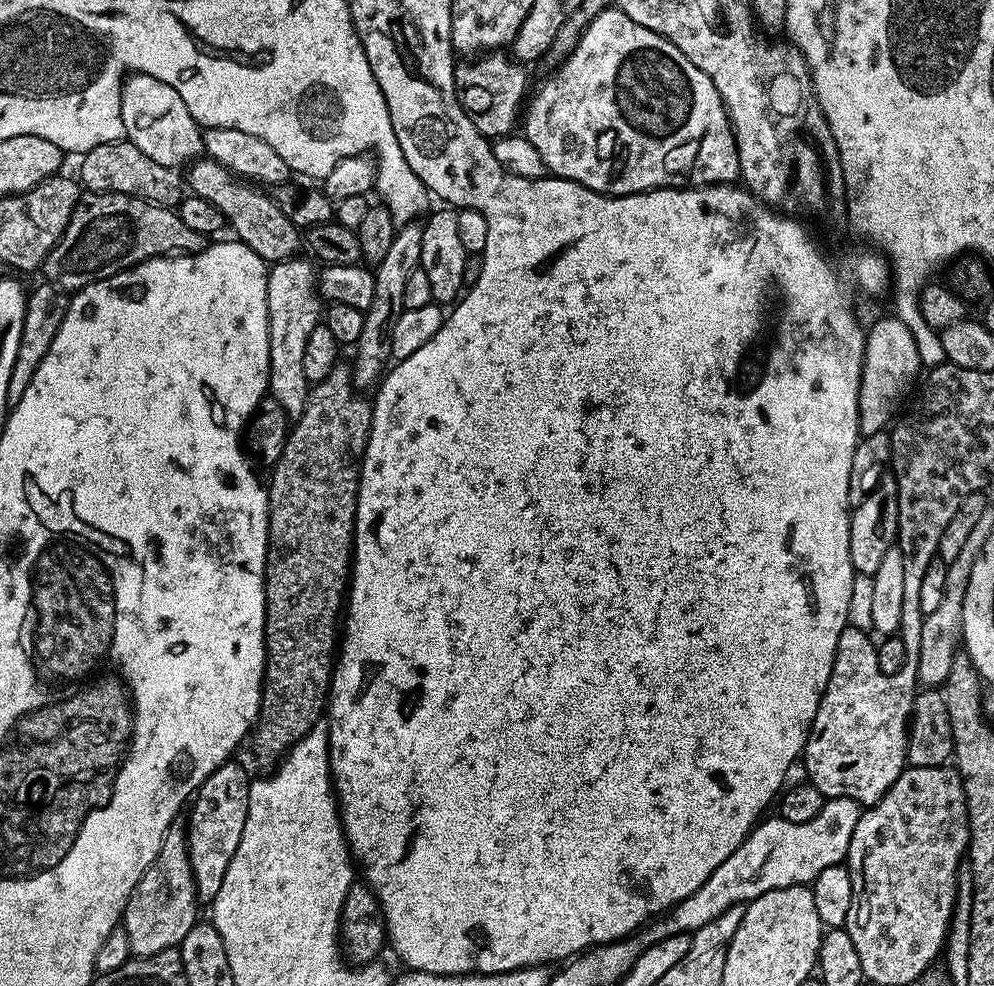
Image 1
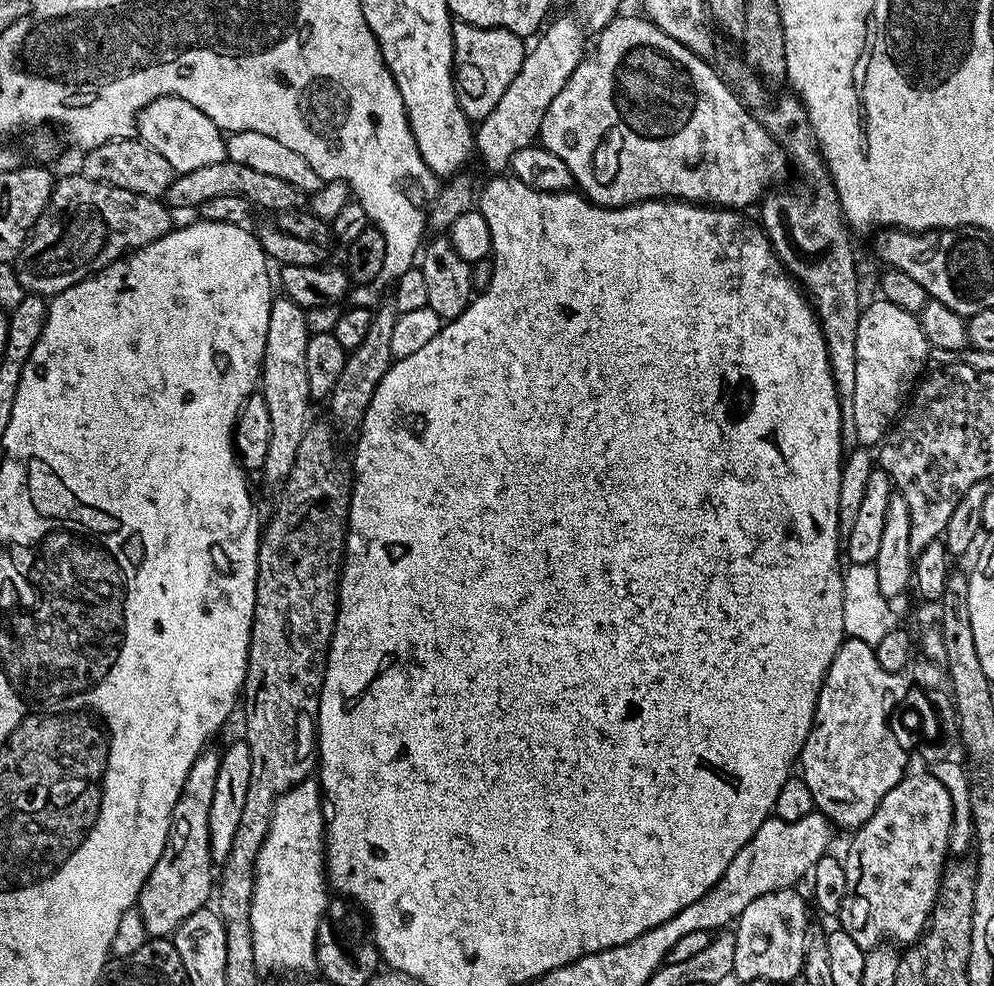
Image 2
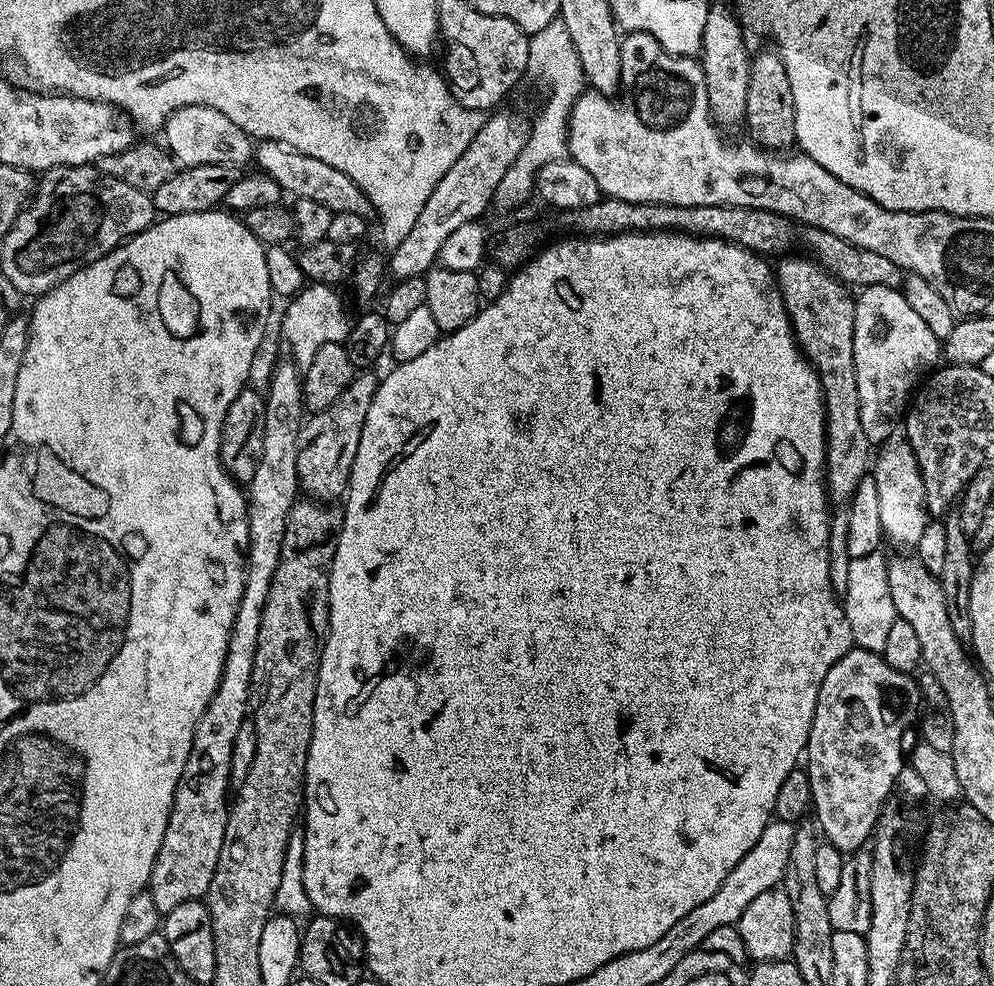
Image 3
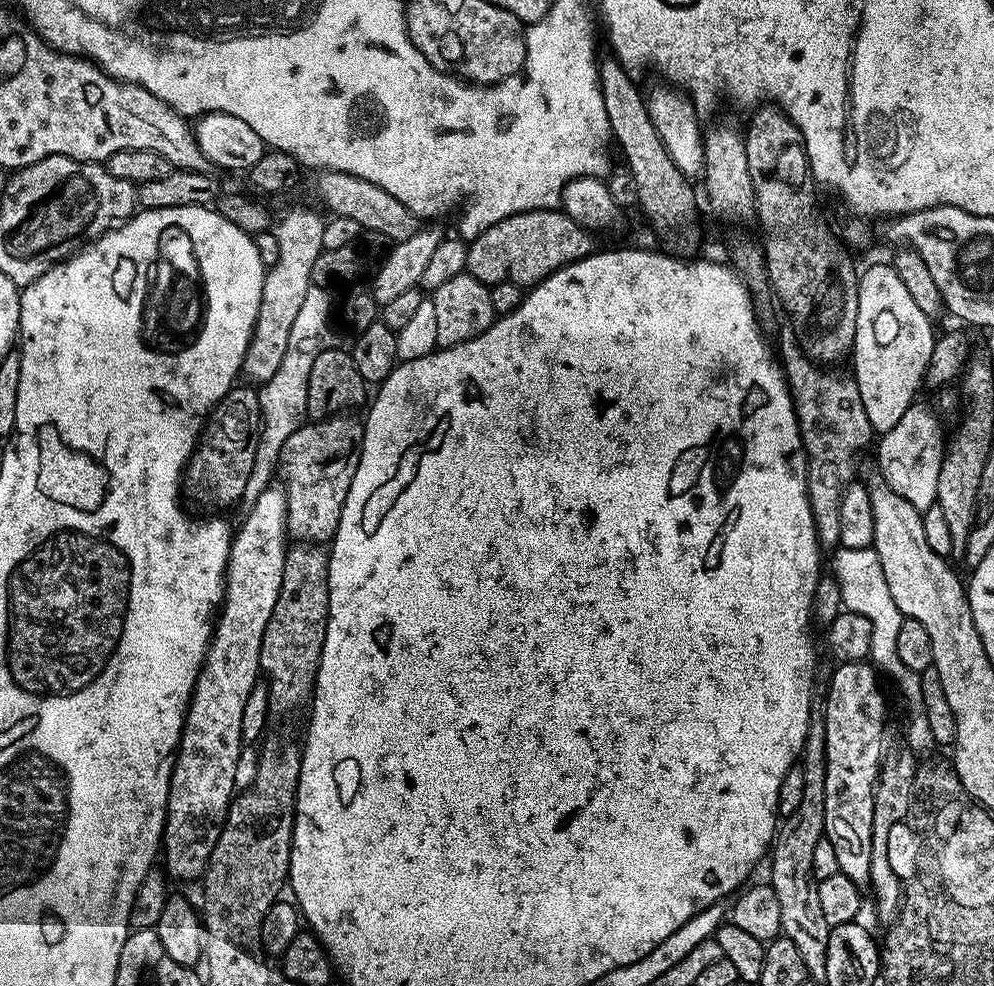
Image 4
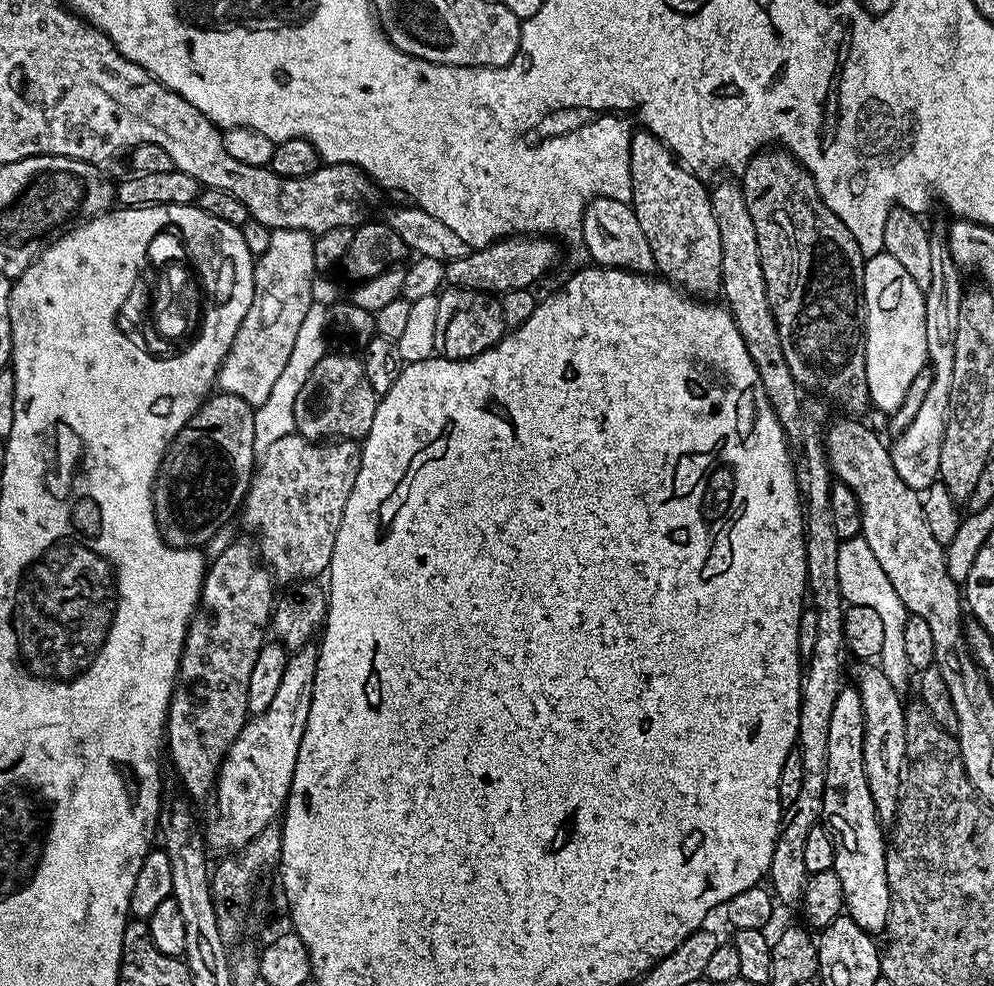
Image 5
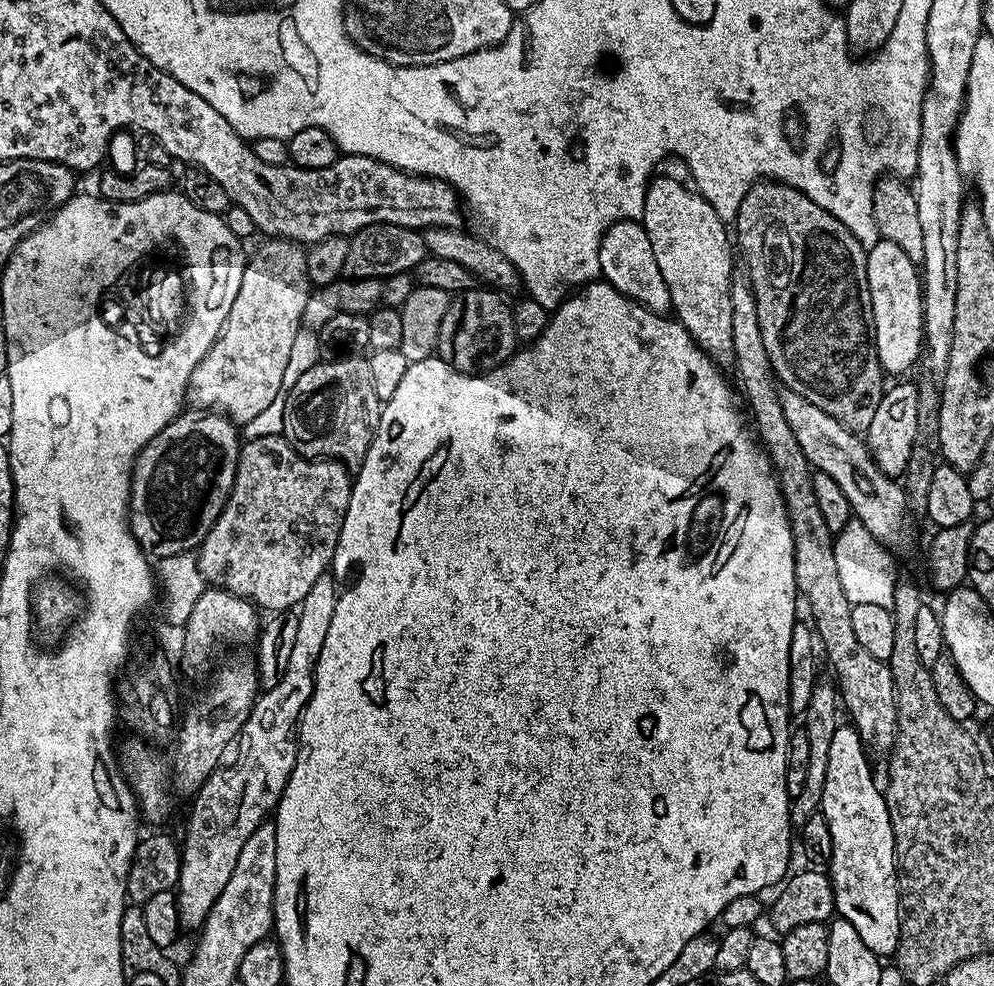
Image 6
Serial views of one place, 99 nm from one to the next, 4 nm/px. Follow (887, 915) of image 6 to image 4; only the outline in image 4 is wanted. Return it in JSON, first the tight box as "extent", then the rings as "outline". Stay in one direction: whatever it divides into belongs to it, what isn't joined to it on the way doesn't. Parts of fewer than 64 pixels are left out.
{"extent":[824,659,884,886],"outline":[[[867,659],[846,660],[837,663],[832,672],[832,685],[828,688],[828,697],[824,700],[824,733],[826,742],[826,818],[824,834],[834,846],[834,855],[838,858],[840,872],[850,878],[857,886],[868,884],[870,878],[870,846],[872,845],[872,819],[874,818],[874,790],[876,776],[880,773],[884,744],[884,696],[880,693],[880,684],[876,681],[878,672]]]}

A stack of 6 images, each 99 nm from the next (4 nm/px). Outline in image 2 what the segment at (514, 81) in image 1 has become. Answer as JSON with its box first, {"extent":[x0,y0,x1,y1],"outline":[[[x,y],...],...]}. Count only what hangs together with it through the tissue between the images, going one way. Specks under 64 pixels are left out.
{"extent":[452,22,526,122],"outline":[[[459,22],[452,25],[452,66],[456,82],[456,97],[469,120],[479,122],[498,106],[506,86],[514,82],[514,74],[522,70],[526,44],[505,28],[483,28]]]}

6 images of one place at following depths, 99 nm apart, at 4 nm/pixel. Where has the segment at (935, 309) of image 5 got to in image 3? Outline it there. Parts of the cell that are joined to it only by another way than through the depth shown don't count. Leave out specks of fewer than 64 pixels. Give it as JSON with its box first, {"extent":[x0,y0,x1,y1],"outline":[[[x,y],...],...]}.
{"extent":[871,442,930,550],"outline":[[[907,442],[896,443],[889,443],[883,449],[885,452],[875,457],[871,475],[878,486],[878,511],[882,513],[885,541],[889,545],[897,544],[900,550],[912,550],[915,549],[918,538],[922,538],[922,530],[930,522],[926,486],[912,448]]]}

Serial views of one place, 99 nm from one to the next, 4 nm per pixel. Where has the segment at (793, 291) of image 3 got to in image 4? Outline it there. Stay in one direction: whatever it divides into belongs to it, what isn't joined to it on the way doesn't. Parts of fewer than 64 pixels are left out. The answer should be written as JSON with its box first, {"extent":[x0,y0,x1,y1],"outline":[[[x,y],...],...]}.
{"extent":[778,326,874,549],"outline":[[[784,326],[780,332],[778,344],[778,363],[784,369],[788,379],[788,389],[792,391],[792,402],[796,406],[796,421],[802,438],[802,446],[808,463],[806,490],[810,498],[810,514],[814,514],[816,537],[820,540],[821,549],[835,549],[840,543],[838,533],[842,530],[842,494],[850,482],[857,479],[856,463],[864,452],[864,447],[874,440],[870,418],[866,418],[866,406],[862,406],[862,394],[858,394],[858,382],[855,375],[847,371],[835,372],[832,366],[821,366],[804,353],[800,337],[791,327]]]}

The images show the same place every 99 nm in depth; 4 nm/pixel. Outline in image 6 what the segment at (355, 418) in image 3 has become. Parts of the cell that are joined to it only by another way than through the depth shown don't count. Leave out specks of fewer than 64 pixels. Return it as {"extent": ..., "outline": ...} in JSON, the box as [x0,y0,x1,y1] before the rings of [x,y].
{"extent":[195,435,353,614],"outline":[[[283,435],[254,438],[247,441],[240,450],[238,474],[234,482],[234,490],[230,494],[230,498],[226,502],[218,522],[214,522],[210,534],[204,536],[204,541],[200,543],[200,547],[195,553],[198,570],[204,575],[204,579],[207,580],[209,585],[219,586],[228,592],[233,592],[234,595],[241,596],[243,600],[249,600],[252,604],[255,604],[257,609],[264,611],[265,608],[265,613],[275,614],[295,609],[302,602],[302,598],[306,598],[307,592],[310,591],[310,586],[314,586],[314,582],[318,582],[318,578],[329,571],[338,546],[342,522],[346,518],[346,510],[350,502],[350,494],[352,493],[352,481],[353,477],[350,475],[349,469],[345,468],[340,461],[307,460],[304,456],[298,455],[289,446]]]}

